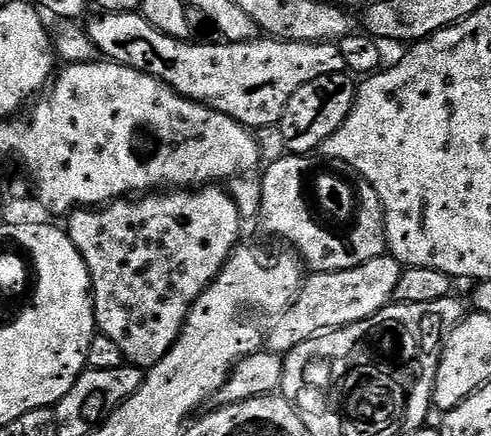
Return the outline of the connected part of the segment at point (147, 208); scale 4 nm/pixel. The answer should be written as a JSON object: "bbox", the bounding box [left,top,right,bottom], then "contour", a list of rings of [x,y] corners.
{"bbox":[66,184,242,368],"contour":[[[216,184],[175,192],[149,192],[99,208],[81,208],[67,215],[66,222],[70,240],[78,248],[92,281],[92,305],[99,333],[118,344],[125,363],[141,368],[158,364],[170,352],[190,308],[242,242],[239,210],[227,189]]]}

